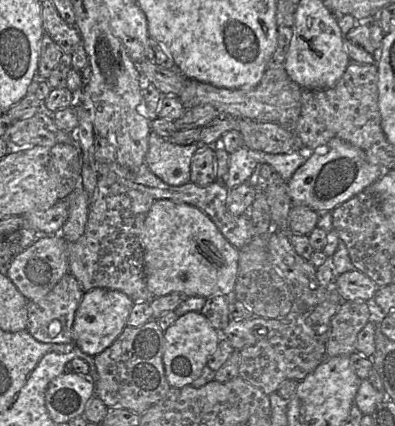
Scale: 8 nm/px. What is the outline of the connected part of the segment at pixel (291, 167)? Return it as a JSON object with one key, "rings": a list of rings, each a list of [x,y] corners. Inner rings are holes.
{"rings":[[[302,148],[301,151],[284,154],[269,154],[263,151],[248,150],[248,154],[257,162],[252,175],[248,179],[248,183],[253,187],[257,186],[262,164],[269,164],[274,172],[278,173],[285,181],[288,181],[312,153],[312,150],[306,148]]]}

